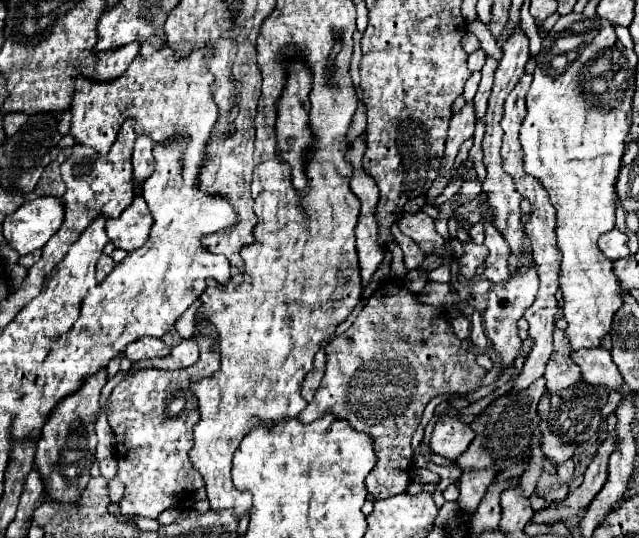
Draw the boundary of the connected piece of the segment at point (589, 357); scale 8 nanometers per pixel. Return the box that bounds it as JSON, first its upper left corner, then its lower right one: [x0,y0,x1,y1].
[571,346,623,390]

